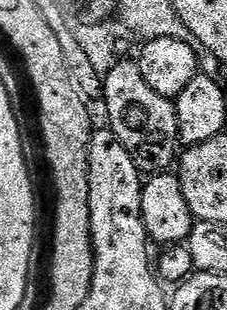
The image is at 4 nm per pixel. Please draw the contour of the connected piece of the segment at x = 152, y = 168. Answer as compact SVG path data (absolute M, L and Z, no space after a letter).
M120 60L104 74L102 100L107 107L109 129L132 154L132 159L142 171L157 173L168 170L177 157L176 104L168 97L155 93L147 85L136 62Z

